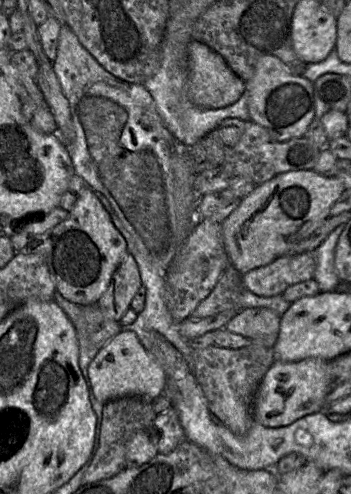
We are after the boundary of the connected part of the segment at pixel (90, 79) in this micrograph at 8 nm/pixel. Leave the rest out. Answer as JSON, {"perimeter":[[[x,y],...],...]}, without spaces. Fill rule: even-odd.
{"perimeter":[[[62,24],[60,27],[58,50],[56,59],[53,62],[53,69],[61,86],[61,90],[69,103],[71,112],[73,139],[71,142],[66,144],[70,158],[72,160],[74,172],[85,181],[87,187],[94,191],[103,207],[109,213],[113,224],[124,237],[127,243],[128,254],[135,259],[139,268],[142,286],[146,289],[146,299],[143,311],[138,314],[137,319],[132,324],[121,325],[121,329],[122,331],[128,330],[134,333],[140,329],[153,330],[163,335],[172,344],[172,335],[177,333],[177,331],[176,323],[174,323],[165,302],[165,277],[168,268],[172,264],[174,258],[192,233],[195,226],[200,221],[200,218],[197,214],[197,203],[200,197],[196,195],[193,189],[191,178],[190,150],[187,150],[187,146],[177,141],[173,134],[168,130],[157,111],[152,96],[144,87],[144,85],[141,84],[141,86],[126,86],[122,84],[119,78],[108,72],[93,57],[93,55],[80,43],[78,38],[69,29],[69,27],[64,24]]]}

